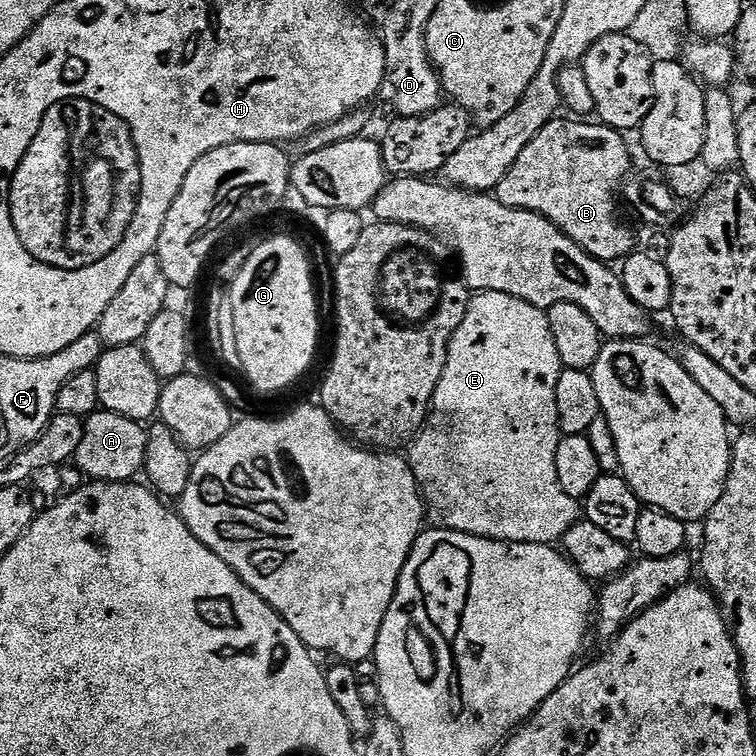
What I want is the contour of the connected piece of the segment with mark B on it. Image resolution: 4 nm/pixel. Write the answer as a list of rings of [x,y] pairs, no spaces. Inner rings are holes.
[[[557,118],[547,124],[536,135],[534,142],[522,150],[522,155],[514,166],[498,182],[494,190],[497,200],[506,206],[526,210],[546,218],[558,230],[562,230],[574,241],[583,252],[593,256],[596,260],[605,262],[623,261],[624,257],[631,256],[634,251],[632,232],[620,221],[616,213],[616,196],[621,195],[622,189],[629,179],[628,171],[632,168],[632,160],[628,157],[628,148],[624,145],[625,137],[615,128],[607,128],[599,122],[577,122],[575,119]]]

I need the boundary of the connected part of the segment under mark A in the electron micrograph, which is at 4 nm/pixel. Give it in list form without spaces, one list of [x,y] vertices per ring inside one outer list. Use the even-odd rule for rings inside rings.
[[[103,410],[93,412],[84,420],[82,442],[76,451],[74,464],[77,464],[92,482],[118,484],[139,477],[136,475],[141,475],[149,437],[144,428],[141,421],[122,418],[122,414]]]

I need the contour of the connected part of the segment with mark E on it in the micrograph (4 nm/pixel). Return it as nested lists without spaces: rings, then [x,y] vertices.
[[[481,292],[473,295],[468,301],[466,318],[462,318],[462,326],[454,334],[448,347],[446,370],[442,370],[442,378],[432,395],[432,407],[426,421],[426,427],[411,445],[410,463],[416,481],[420,483],[420,491],[426,501],[426,516],[435,527],[449,528],[455,532],[465,532],[471,536],[481,536],[491,540],[505,540],[511,544],[551,544],[563,541],[565,534],[582,519],[581,501],[570,498],[566,490],[562,490],[562,482],[558,482],[558,446],[562,439],[558,422],[558,378],[562,365],[558,358],[558,346],[554,346],[554,334],[550,334],[548,313],[543,308],[535,308],[530,302],[522,302],[522,298],[514,298],[501,292]]]

